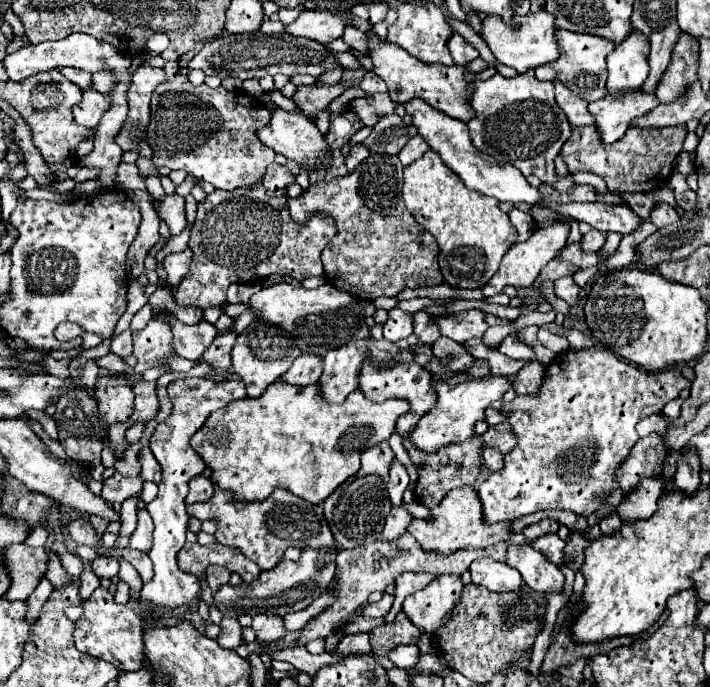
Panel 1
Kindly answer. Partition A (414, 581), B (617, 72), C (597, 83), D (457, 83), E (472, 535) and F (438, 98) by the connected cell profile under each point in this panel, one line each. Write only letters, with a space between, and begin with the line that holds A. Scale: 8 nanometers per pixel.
A
B
C
D F
E

